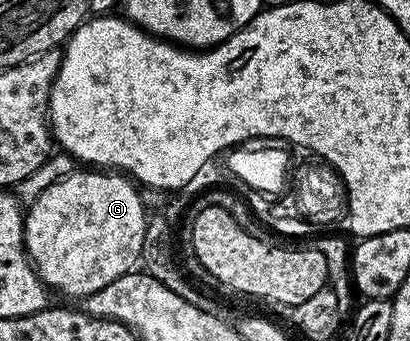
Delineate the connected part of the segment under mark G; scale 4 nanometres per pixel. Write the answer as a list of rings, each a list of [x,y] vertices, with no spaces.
[[[76,171],[57,179],[35,201],[26,206],[23,218],[23,246],[48,290],[82,299],[109,287],[113,279],[132,272],[140,264],[145,243],[148,210],[143,210],[143,197],[136,182],[119,171]]]

